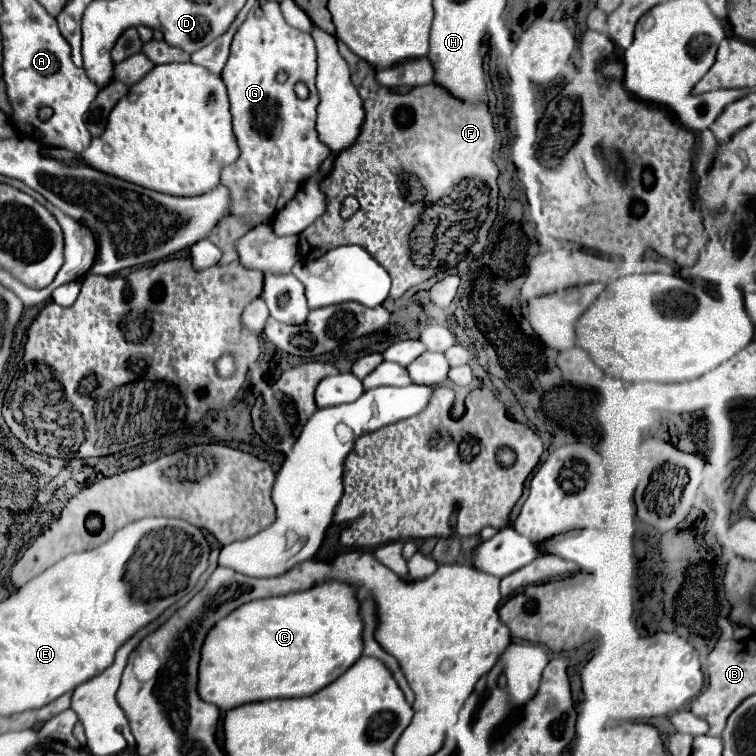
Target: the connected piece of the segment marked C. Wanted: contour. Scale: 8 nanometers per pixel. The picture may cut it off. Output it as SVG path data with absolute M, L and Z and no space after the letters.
M325 580L303 592L253 600L219 620L207 634L199 664L199 696L229 710L253 700L309 696L345 674L363 654L363 620L357 590L347 582Z

